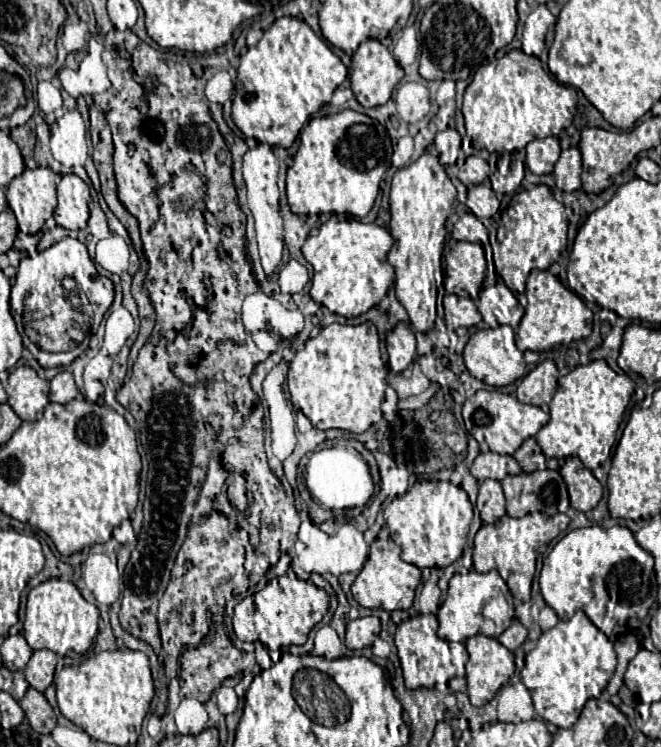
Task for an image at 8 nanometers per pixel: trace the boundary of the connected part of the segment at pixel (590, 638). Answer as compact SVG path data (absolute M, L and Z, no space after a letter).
M578 610L570 620L542 632L536 646L526 654L522 682L532 688L532 702L536 714L556 724L558 728L572 728L590 698L598 698L616 670L616 652L612 642L600 632L588 616Z

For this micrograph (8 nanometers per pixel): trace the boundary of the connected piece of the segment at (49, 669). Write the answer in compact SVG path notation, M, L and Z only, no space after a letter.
M36 650L30 658L30 662L24 668L24 676L28 680L28 684L38 690L44 692L53 682L56 668L56 654L50 650Z

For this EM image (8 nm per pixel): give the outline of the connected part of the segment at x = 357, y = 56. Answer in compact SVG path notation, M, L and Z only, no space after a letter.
M366 40L358 46L358 50L352 54L352 64L350 64L350 88L356 96L356 100L364 108L374 108L382 106L390 100L392 90L396 84L404 78L404 70L398 66L398 62L392 58L390 50L382 46L378 40Z

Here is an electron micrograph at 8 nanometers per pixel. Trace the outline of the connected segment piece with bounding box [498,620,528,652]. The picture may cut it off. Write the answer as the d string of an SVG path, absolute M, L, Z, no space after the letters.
M514 620L512 626L498 636L498 642L500 642L502 646L506 646L510 652L514 652L518 646L524 644L526 636L528 636L528 630L526 630L518 620Z

